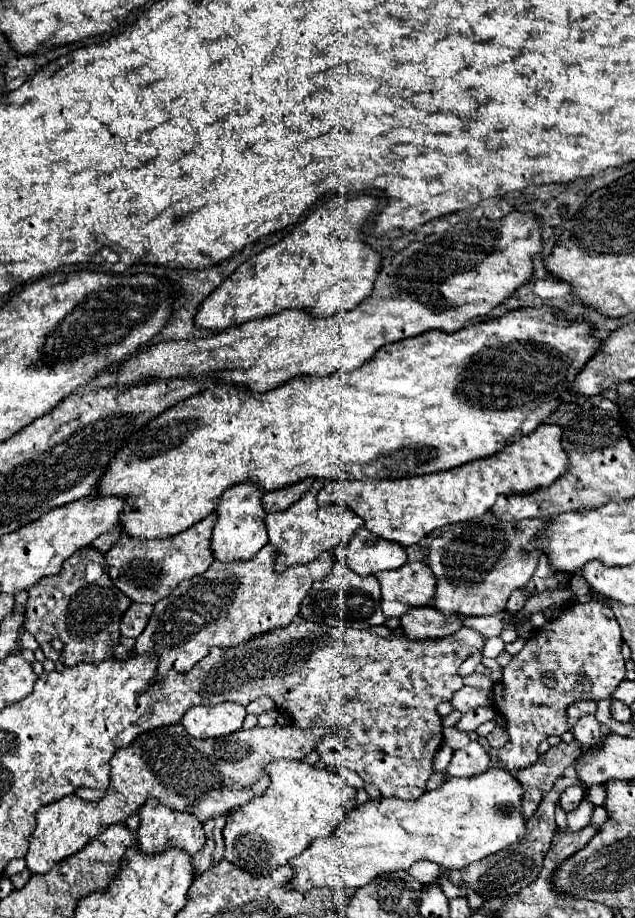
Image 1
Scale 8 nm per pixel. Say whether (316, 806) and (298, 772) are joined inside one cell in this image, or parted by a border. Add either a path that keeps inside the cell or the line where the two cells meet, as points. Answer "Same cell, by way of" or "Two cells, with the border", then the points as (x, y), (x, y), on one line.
Same cell, by way of (305, 789)

